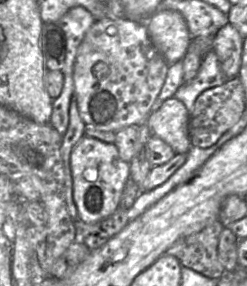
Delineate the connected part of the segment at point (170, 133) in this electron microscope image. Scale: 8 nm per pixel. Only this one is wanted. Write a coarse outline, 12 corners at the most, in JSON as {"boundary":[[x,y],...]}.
{"boundary":[[175,97],[147,118],[151,135],[188,154],[190,112]]}

